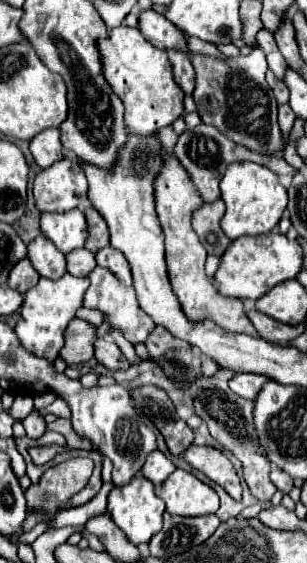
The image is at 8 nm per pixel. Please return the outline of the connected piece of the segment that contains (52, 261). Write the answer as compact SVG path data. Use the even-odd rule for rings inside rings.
M38 236L28 244L28 258L44 278L58 280L66 274L66 254L60 252L46 236Z

